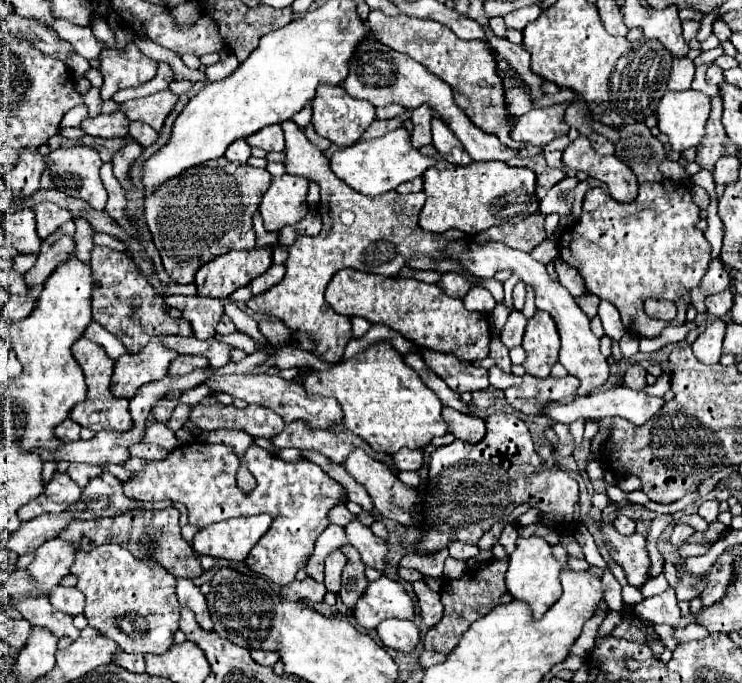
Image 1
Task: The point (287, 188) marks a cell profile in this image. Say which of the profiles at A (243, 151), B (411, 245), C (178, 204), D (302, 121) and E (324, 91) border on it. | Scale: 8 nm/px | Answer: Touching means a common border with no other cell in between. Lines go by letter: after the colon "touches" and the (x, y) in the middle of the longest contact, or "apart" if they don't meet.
A: apart
B: touches (298, 175)
C: touches (263, 193)
D: apart
E: apart

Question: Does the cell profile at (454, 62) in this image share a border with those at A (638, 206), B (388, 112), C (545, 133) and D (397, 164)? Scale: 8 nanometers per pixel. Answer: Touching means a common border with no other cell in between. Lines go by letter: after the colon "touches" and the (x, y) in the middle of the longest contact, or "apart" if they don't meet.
A: apart
B: apart
C: touches (510, 136)
D: apart

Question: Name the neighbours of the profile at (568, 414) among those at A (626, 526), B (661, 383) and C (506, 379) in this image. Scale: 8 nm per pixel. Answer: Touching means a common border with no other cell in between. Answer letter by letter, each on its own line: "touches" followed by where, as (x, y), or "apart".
A: apart
B: touches (651, 395)
C: apart

